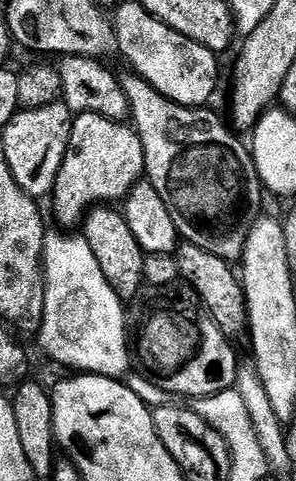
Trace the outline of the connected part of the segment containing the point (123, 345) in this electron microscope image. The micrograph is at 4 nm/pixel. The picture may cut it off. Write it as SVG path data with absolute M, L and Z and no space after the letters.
M83 236L47 237L44 278L46 282L51 278L54 282L74 282L74 298L70 298L70 294L66 294L66 298L50 294L50 306L44 302L40 306L40 326L50 330L50 334L66 346L66 354L62 354L62 358L66 358L66 367L70 362L78 362L78 372L82 367L90 366L87 374L102 374L106 378L117 379L129 375L132 370L132 346L128 341L128 310L126 314L122 307L123 299L105 278L88 240Z

